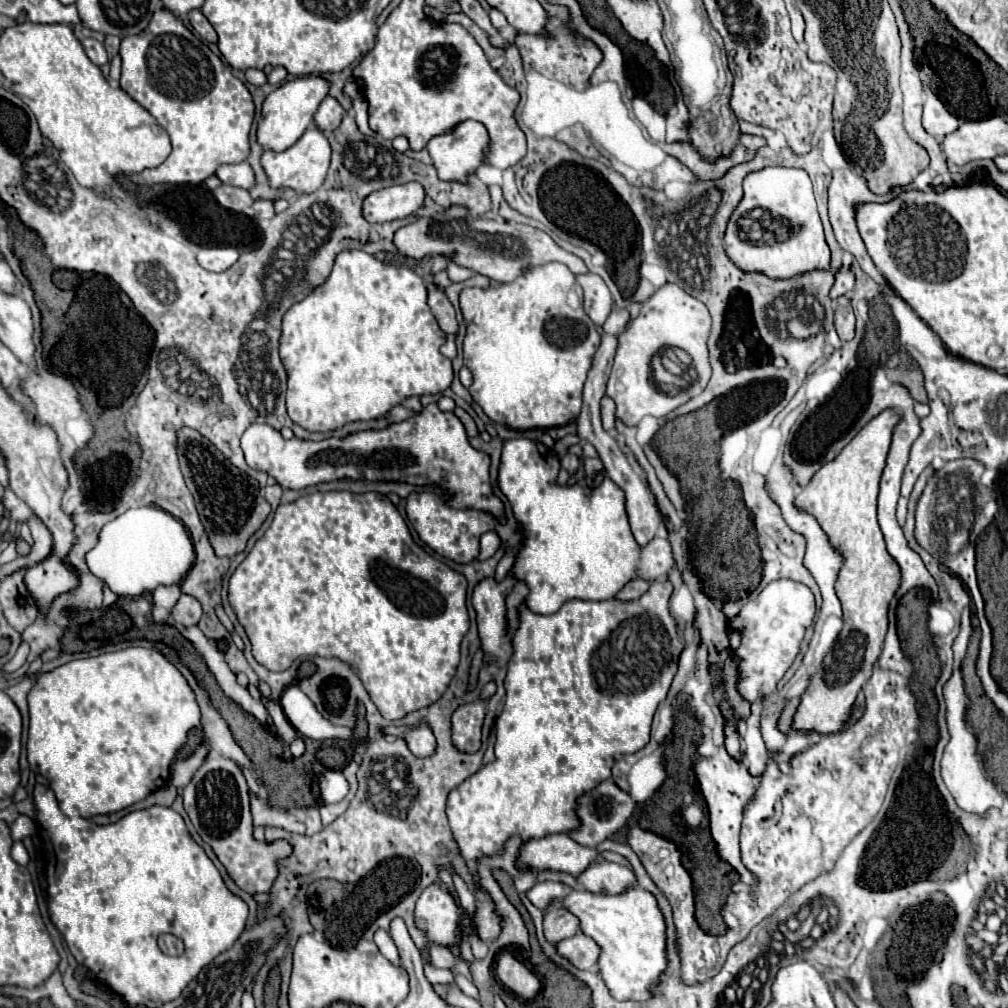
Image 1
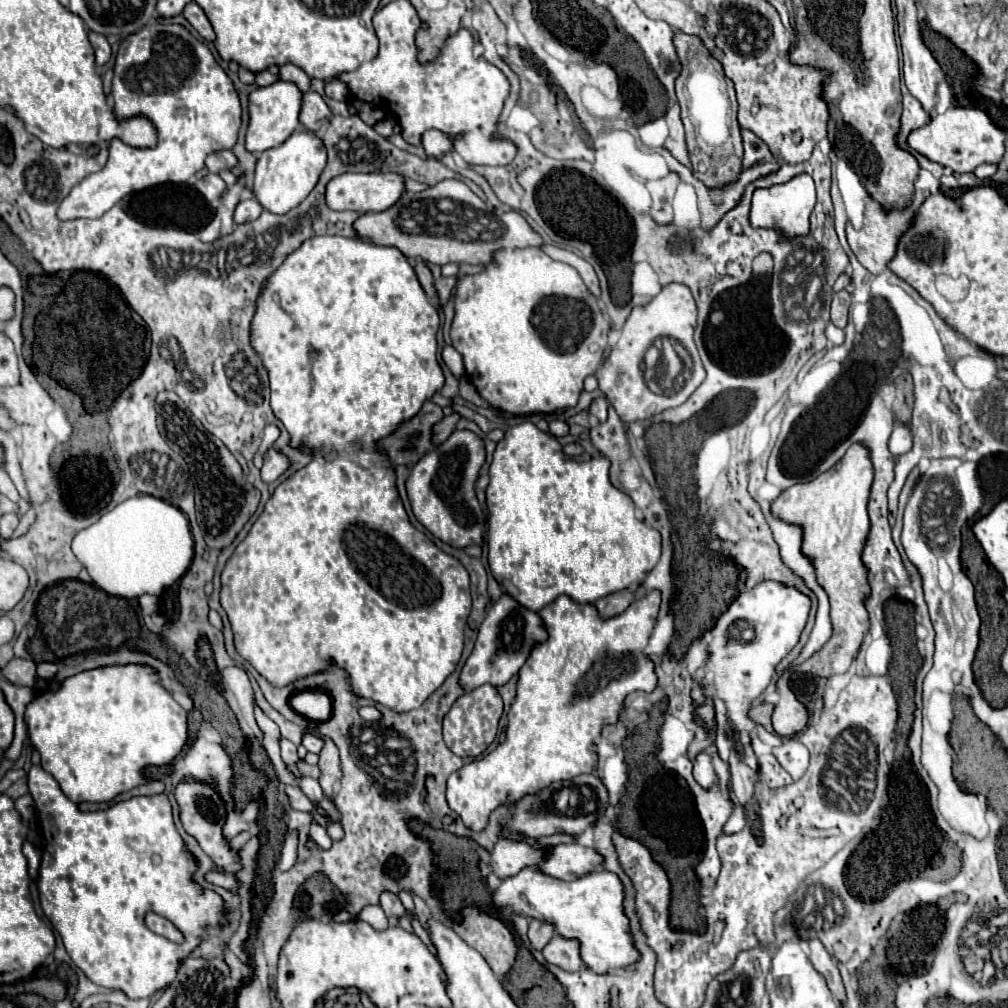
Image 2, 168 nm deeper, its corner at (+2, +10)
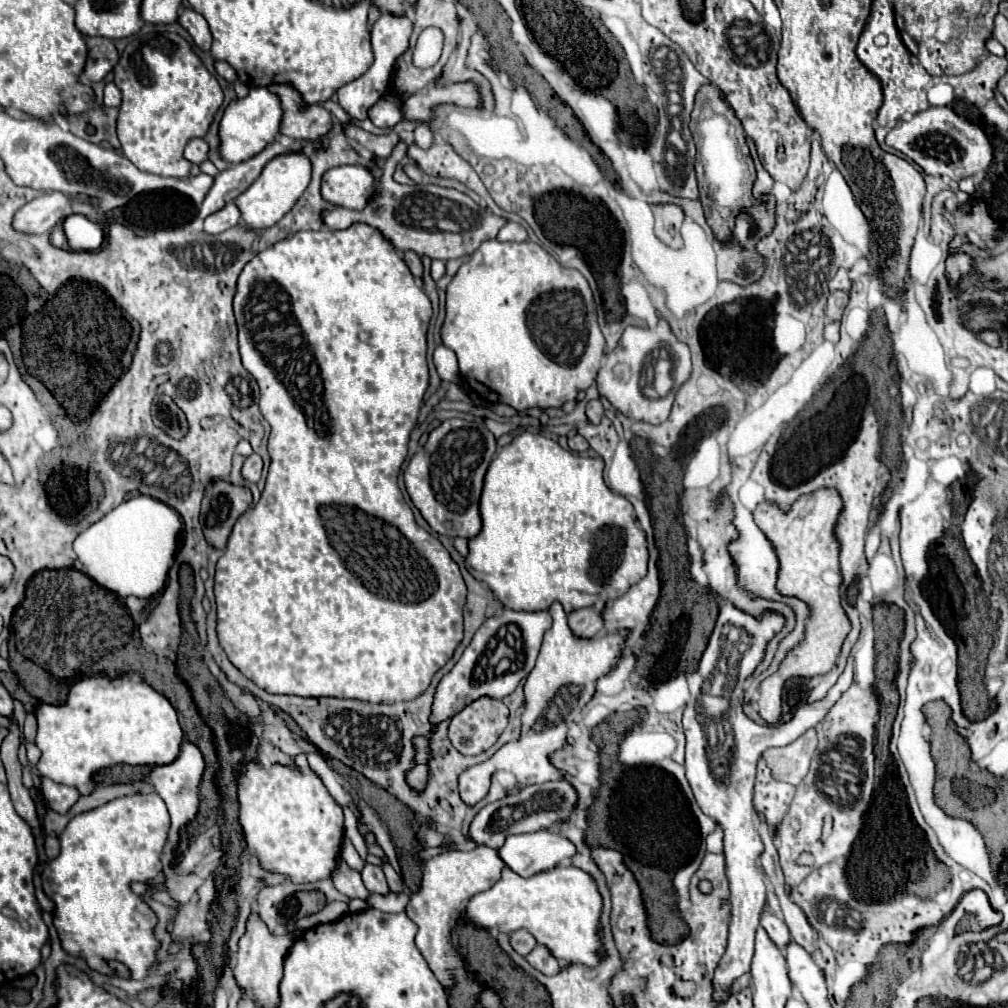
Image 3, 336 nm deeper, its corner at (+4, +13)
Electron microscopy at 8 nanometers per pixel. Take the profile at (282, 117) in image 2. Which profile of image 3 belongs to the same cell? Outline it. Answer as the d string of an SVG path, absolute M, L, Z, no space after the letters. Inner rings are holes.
M254 87L248 97L234 99L224 109L224 115L218 123L220 147L218 153L226 163L240 163L254 155L258 155L266 145L270 145L278 137L278 127L282 119L280 99L272 95L266 87Z

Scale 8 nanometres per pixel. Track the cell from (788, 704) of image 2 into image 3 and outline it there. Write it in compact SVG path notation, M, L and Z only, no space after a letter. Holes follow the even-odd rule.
M820 489L812 495L802 495L790 513L782 513L778 507L770 503L760 503L754 509L754 521L758 529L774 543L774 551L778 555L778 579L776 589L782 597L798 597L802 599L812 617L808 617L804 627L804 639L786 653L776 673L766 677L760 683L760 699L758 713L766 723L776 723L782 713L782 685L786 679L802 675L824 675L828 673L838 659L842 641L850 633L850 621L840 607L840 567L838 567L838 541L834 537L836 517L840 513L842 501L836 491Z

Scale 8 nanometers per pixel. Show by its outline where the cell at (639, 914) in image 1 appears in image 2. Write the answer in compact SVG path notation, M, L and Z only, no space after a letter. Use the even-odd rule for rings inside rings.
M528 866L516 876L504 878L492 900L498 910L510 906L518 914L552 922L556 932L566 938L578 938L582 960L596 974L608 974L640 960L640 952L636 950L630 932L630 920L624 912L624 884L614 872L596 870L564 882L544 874L540 868Z

